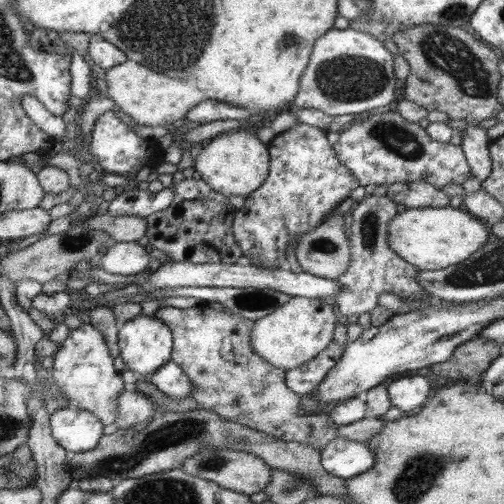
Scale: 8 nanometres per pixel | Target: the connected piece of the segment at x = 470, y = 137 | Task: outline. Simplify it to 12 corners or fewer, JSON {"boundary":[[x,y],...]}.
{"boundary":[[468,126],[461,149],[482,182],[492,170],[487,129]]}

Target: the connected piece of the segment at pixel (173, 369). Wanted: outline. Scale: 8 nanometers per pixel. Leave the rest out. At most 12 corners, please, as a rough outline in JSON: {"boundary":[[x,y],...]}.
{"boundary":[[167,362],[148,380],[160,392],[180,400],[195,384],[175,362]]}

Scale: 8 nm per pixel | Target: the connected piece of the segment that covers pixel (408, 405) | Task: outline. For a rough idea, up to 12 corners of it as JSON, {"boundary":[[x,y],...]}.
{"boundary":[[426,376],[398,378],[387,387],[393,406],[422,406],[433,387]]}

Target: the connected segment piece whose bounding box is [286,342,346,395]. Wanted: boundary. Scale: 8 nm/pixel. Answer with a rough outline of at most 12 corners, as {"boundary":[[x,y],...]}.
{"boundary":[[346,344],[329,347],[298,368],[286,371],[296,394],[319,388],[343,357]]}

